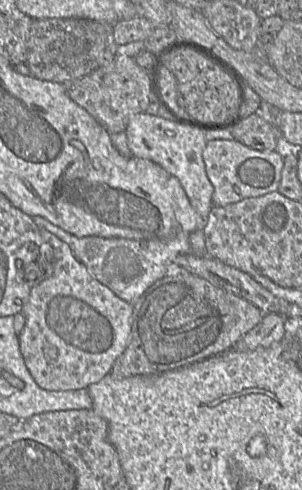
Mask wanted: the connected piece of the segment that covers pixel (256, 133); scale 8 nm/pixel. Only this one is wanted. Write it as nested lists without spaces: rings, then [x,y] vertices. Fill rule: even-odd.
[[[257,113],[243,118],[232,128],[231,133],[235,140],[259,151],[275,150],[281,135],[277,127]]]

